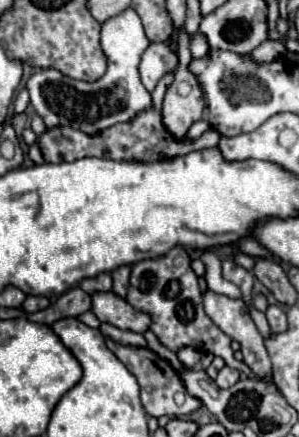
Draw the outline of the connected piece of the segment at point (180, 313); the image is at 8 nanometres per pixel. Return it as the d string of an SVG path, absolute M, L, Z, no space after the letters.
M177 245L163 257L135 263L131 267L131 285L127 291L127 301L137 307L137 311L153 313L149 329L169 351L177 353L181 347L195 347L199 351L207 351L221 357L225 365L239 369L241 373L247 371L247 365L233 357L231 339L205 315L197 275L189 265L189 255L183 251L183 247Z

